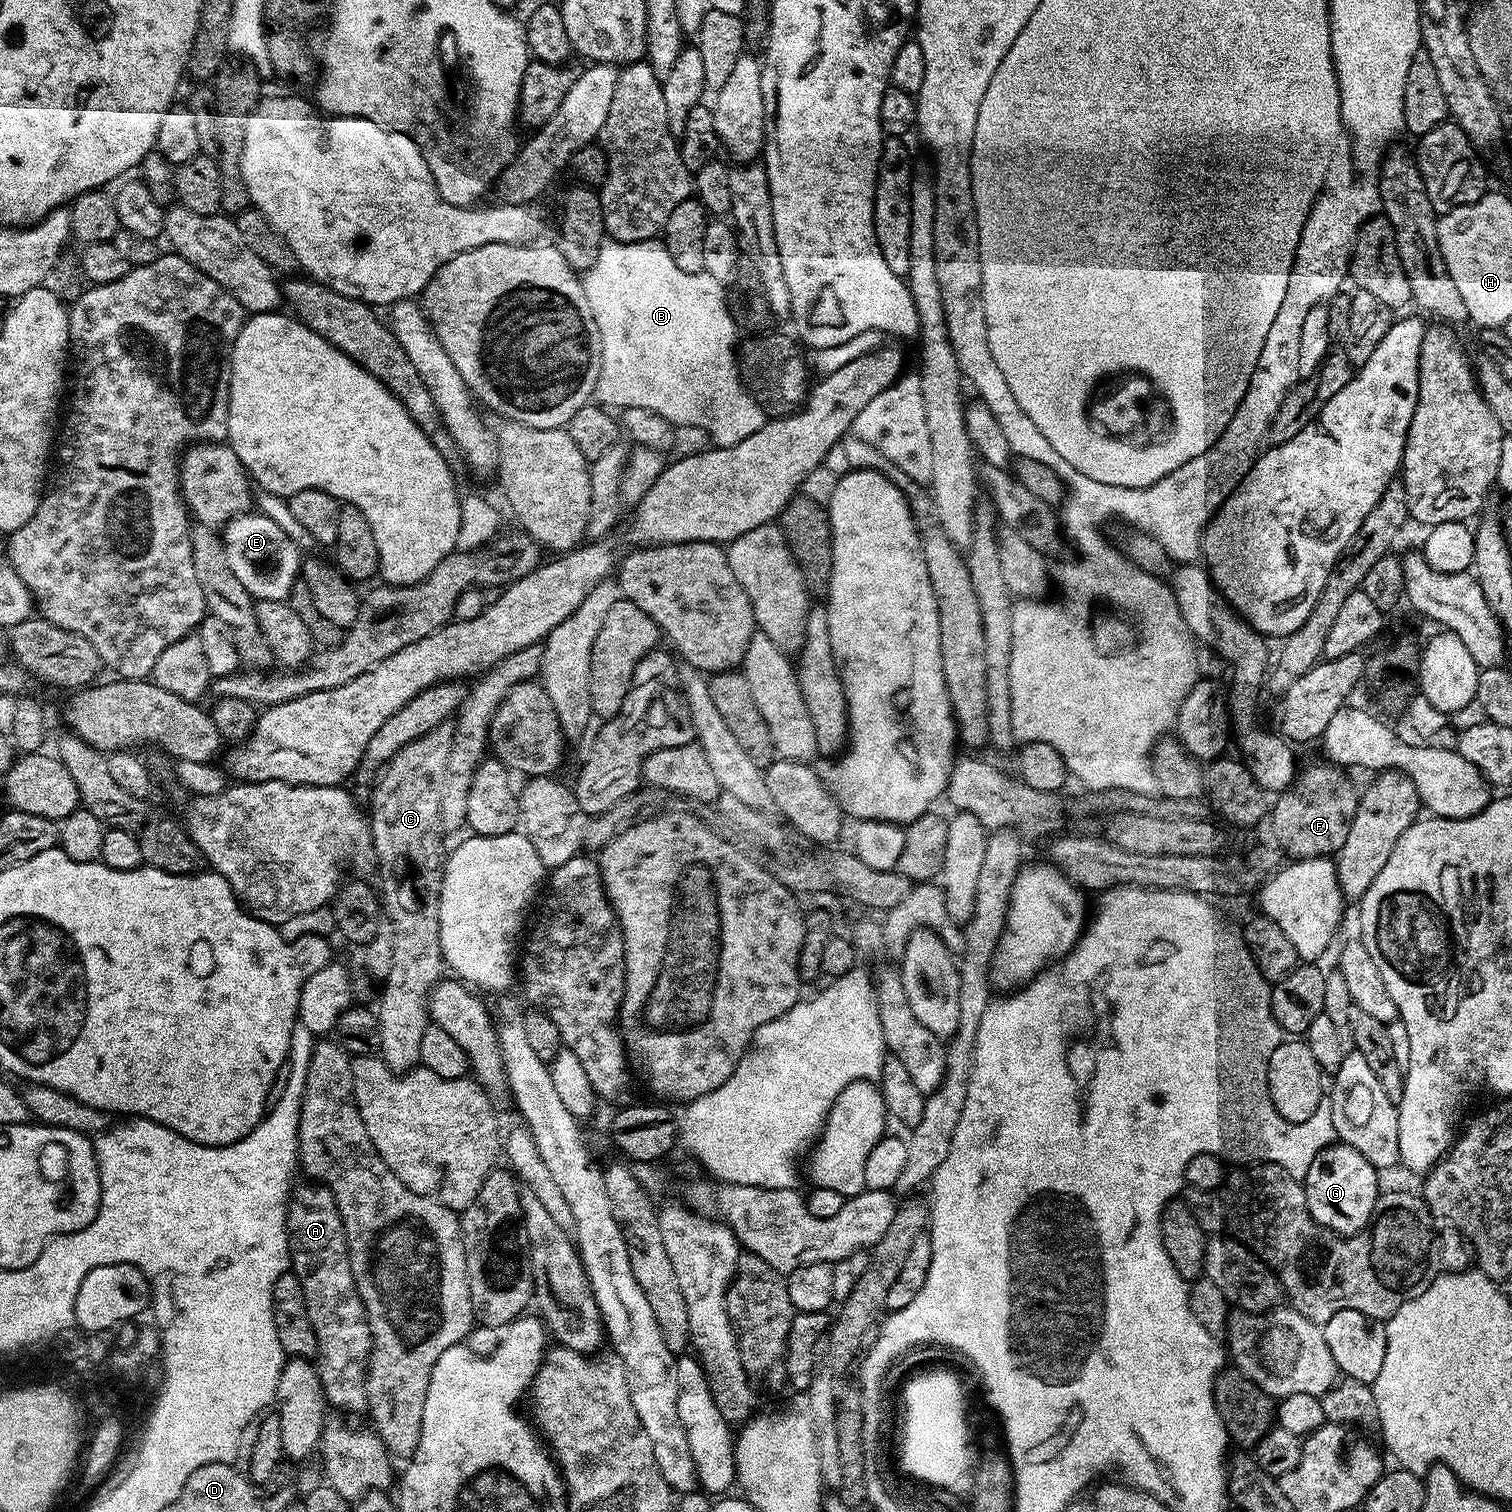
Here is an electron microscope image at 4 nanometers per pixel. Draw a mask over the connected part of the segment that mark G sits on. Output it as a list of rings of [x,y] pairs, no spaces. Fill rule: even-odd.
[[[1343,1142],[1329,1144],[1316,1155],[1314,1162],[1310,1162],[1310,1170],[1306,1170],[1302,1178],[1308,1213],[1313,1216],[1314,1222],[1329,1228],[1338,1235],[1352,1236],[1356,1232],[1365,1231],[1376,1212],[1376,1202],[1382,1195],[1380,1180],[1376,1176],[1379,1176],[1378,1170],[1366,1158],[1362,1158],[1360,1149]]]

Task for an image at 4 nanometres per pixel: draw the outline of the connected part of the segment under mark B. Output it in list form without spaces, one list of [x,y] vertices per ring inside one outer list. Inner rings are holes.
[[[617,240],[605,242],[600,247],[598,258],[594,266],[590,266],[583,273],[586,298],[590,302],[590,310],[594,314],[594,322],[598,326],[600,335],[600,377],[596,383],[595,399],[603,407],[609,410],[623,410],[626,408],[641,408],[642,410],[654,410],[654,414],[662,414],[666,422],[680,428],[701,428],[709,432],[716,442],[735,442],[754,434],[762,427],[766,419],[763,410],[754,402],[754,398],[744,388],[740,381],[740,369],[738,367],[738,329],[736,321],[732,319],[732,313],[728,311],[725,285],[714,282],[710,274],[702,272],[687,272],[678,270],[674,258],[665,250],[663,243],[656,240],[643,240],[633,244],[623,244]]]

